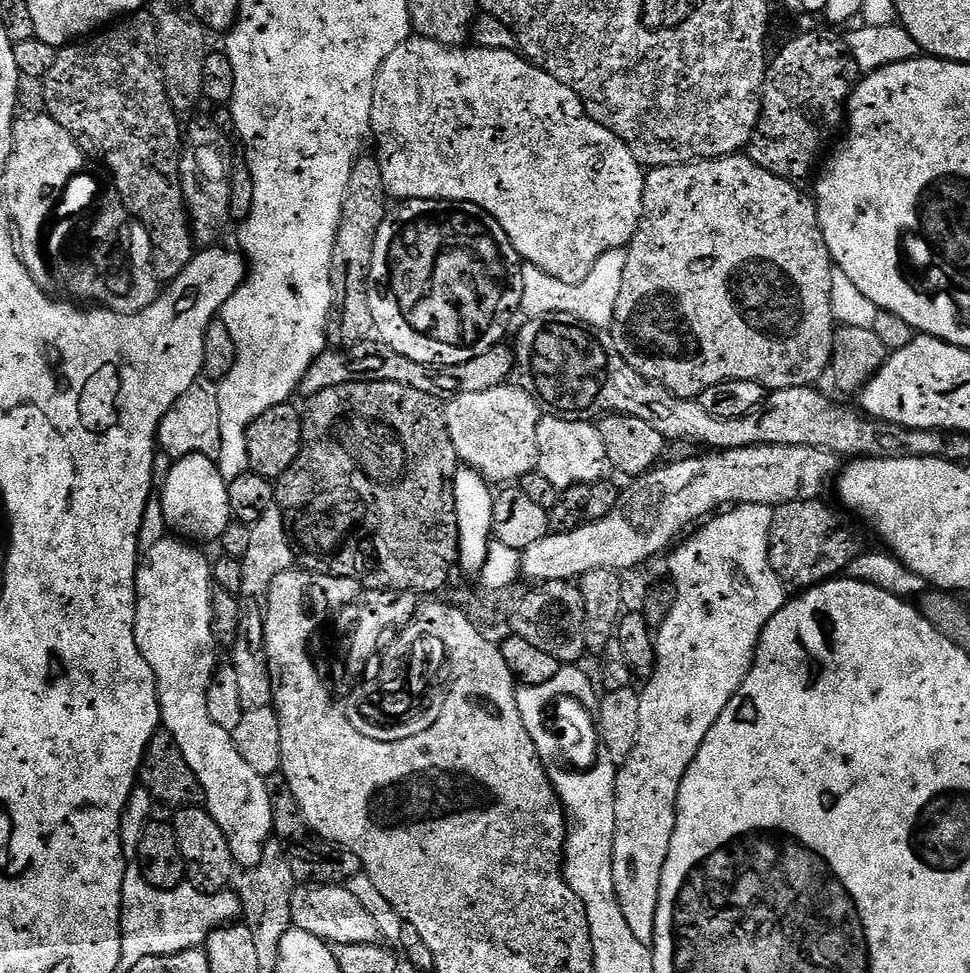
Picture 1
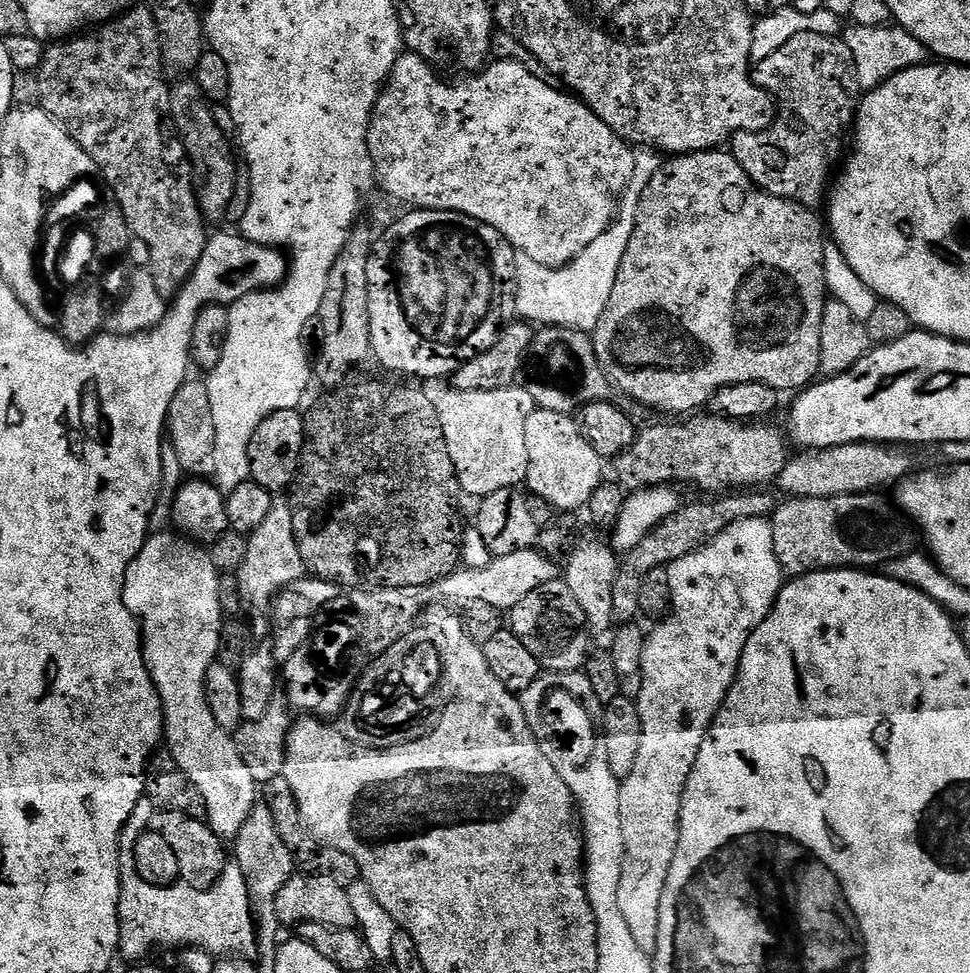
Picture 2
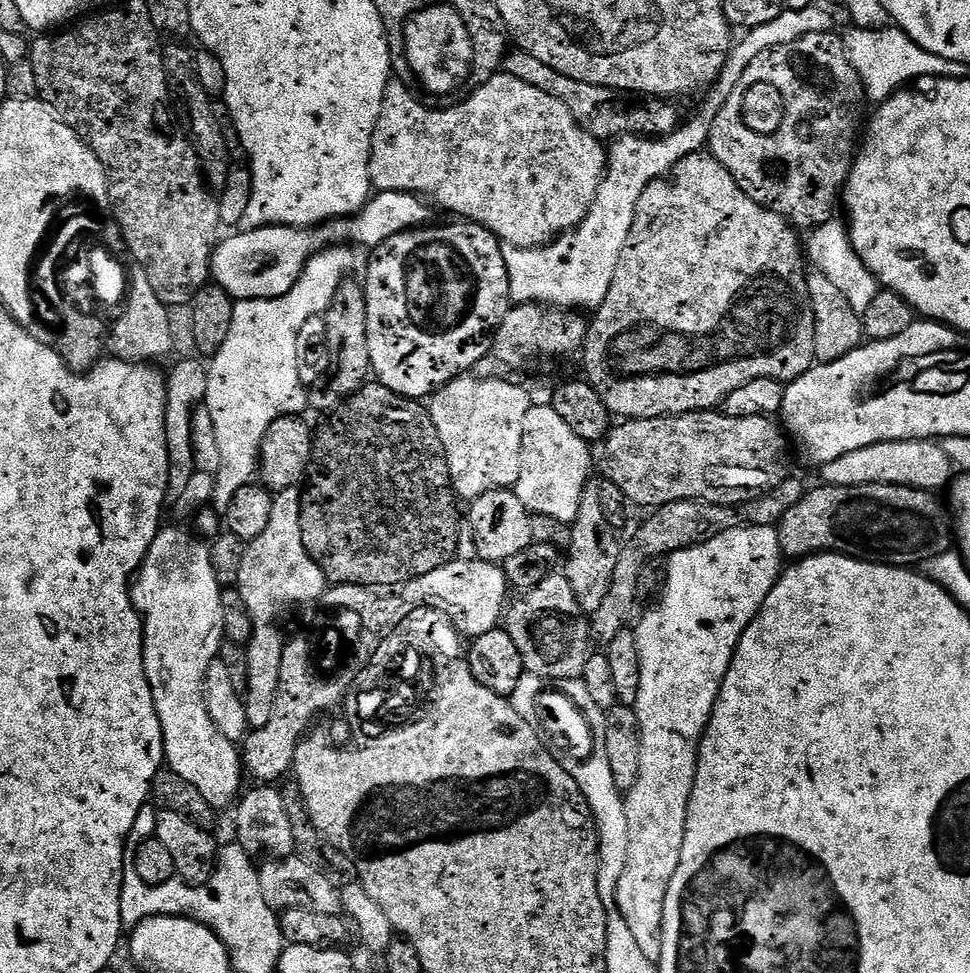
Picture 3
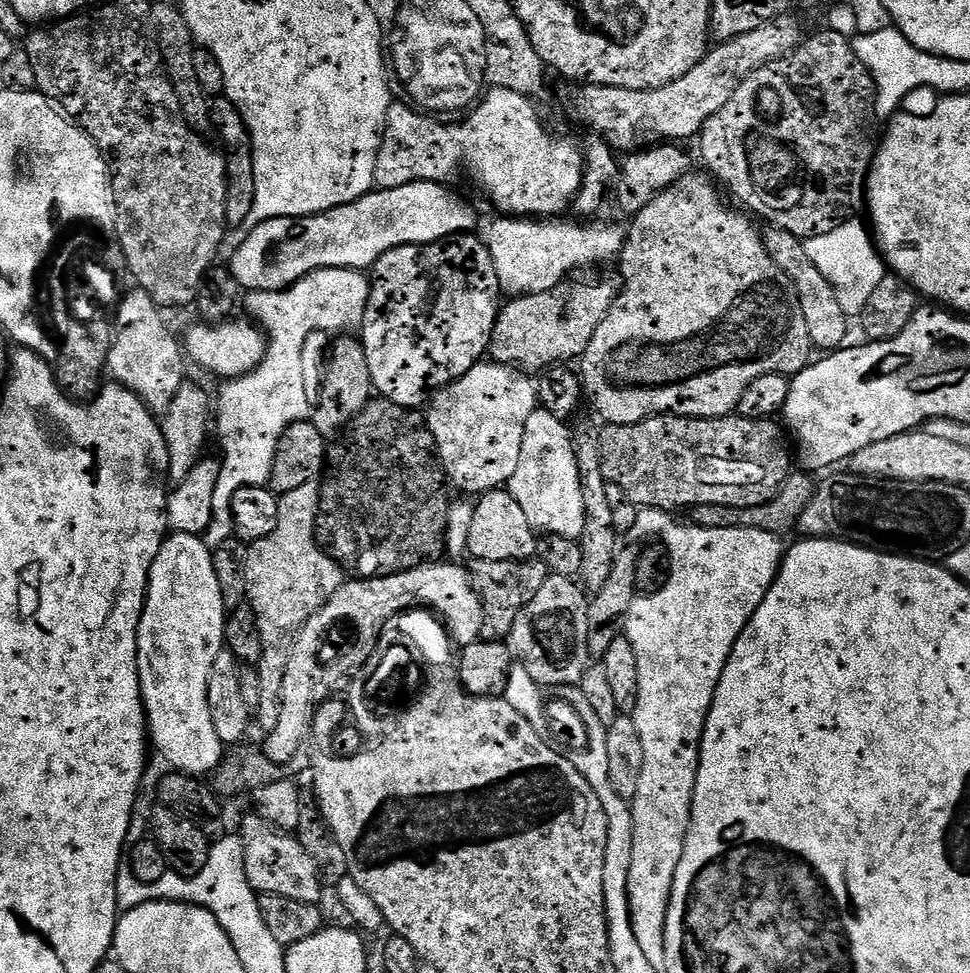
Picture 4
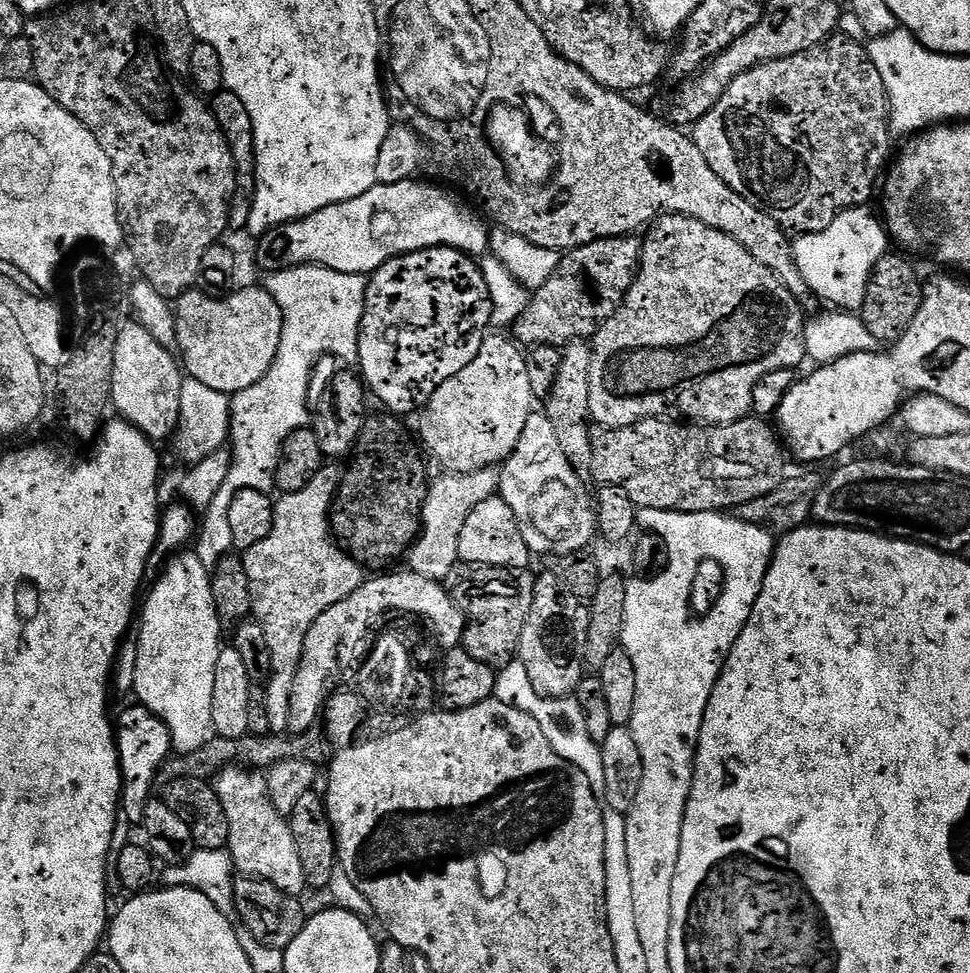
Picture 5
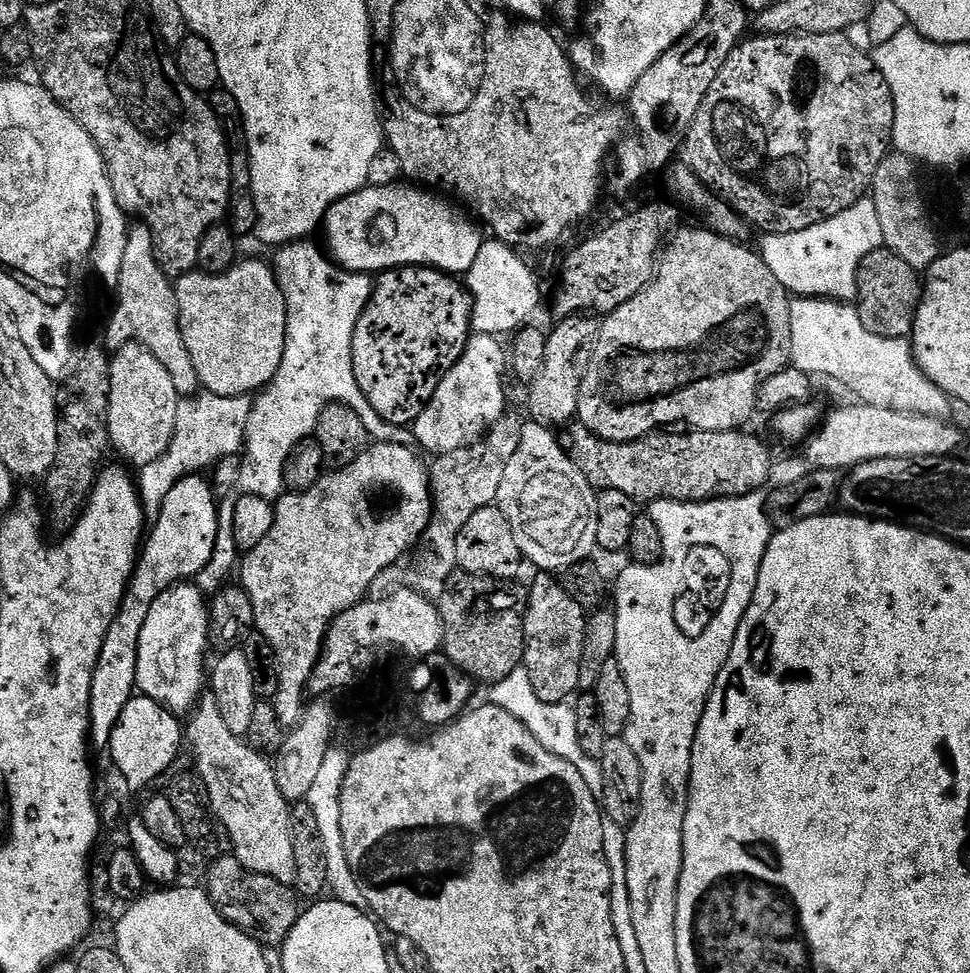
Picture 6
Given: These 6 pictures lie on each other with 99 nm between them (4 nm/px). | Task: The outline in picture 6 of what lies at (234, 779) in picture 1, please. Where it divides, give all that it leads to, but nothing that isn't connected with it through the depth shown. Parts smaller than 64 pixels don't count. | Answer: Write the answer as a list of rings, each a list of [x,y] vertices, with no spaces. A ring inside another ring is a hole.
[[[192,582],[176,584],[150,606],[138,638],[136,686],[141,697],[153,699],[175,714],[191,713],[199,704],[206,688],[204,655],[210,652],[208,610],[205,593]]]

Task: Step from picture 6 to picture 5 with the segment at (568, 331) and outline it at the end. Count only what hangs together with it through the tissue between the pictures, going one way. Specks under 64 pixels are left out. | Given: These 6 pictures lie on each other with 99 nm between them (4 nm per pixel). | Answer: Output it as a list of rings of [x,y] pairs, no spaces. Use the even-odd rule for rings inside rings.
[[[575,340],[563,349],[558,361],[556,380],[552,383],[552,390],[546,397],[548,421],[554,426],[558,434],[558,442],[562,445],[562,452],[574,466],[574,470],[581,474],[591,473],[594,466],[594,450],[592,438],[594,435],[593,418],[590,414],[590,362],[592,361],[592,345],[584,340]]]

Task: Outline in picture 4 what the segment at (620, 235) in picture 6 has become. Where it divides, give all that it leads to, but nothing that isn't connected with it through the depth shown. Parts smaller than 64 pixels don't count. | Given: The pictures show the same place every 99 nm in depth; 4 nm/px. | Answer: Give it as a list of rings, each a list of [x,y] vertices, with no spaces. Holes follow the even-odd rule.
[[[595,267],[581,268],[542,294],[509,299],[496,317],[490,345],[491,359],[525,374],[539,374],[545,368],[579,361],[590,338],[594,338],[594,330],[598,330],[602,318],[606,318],[613,302],[620,296],[622,281],[619,275],[603,276],[600,272],[603,271]]]

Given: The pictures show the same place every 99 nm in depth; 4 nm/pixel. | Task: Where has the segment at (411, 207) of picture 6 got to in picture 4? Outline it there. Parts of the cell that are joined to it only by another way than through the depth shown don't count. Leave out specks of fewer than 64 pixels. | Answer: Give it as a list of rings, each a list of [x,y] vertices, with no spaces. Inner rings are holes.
[[[419,180],[418,182],[410,182],[406,186],[398,186],[397,188],[382,188],[373,190],[367,196],[358,198],[349,204],[343,204],[337,208],[331,208],[325,212],[319,212],[313,216],[287,216],[286,218],[270,218],[266,222],[262,222],[258,227],[251,229],[247,234],[248,237],[241,242],[236,248],[236,253],[232,256],[230,267],[234,278],[240,283],[241,289],[248,292],[280,292],[284,288],[291,288],[293,284],[308,276],[312,272],[317,272],[323,268],[355,268],[357,270],[371,269],[378,262],[378,258],[382,258],[382,254],[386,254],[392,248],[397,248],[403,244],[434,244],[443,242],[457,234],[468,234],[473,231],[472,228],[476,224],[476,212],[470,205],[466,204],[462,197],[456,192],[451,192],[451,187],[443,184],[435,184],[429,180]]]

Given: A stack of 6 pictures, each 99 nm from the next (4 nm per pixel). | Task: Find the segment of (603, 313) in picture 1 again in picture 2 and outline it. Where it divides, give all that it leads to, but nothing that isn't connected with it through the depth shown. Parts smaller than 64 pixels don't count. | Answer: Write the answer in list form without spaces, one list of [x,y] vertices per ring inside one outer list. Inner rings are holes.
[[[644,150],[636,156],[634,174],[630,178],[627,188],[624,189],[618,200],[616,219],[605,232],[598,234],[578,258],[574,258],[565,268],[547,268],[530,258],[517,255],[516,257],[516,316],[521,321],[533,326],[547,326],[550,328],[573,328],[579,332],[595,333],[598,322],[606,310],[606,302],[610,302],[610,294],[614,294],[614,286],[618,278],[618,266],[622,266],[622,254],[626,254],[626,246],[630,246],[630,234],[634,234],[636,225],[636,207],[640,201],[642,190],[654,178],[662,163],[662,156],[656,150]]]

